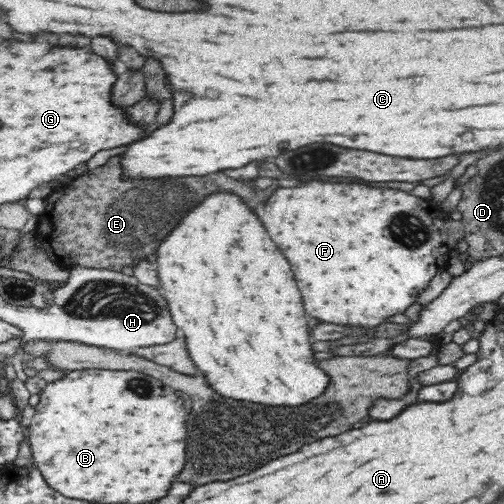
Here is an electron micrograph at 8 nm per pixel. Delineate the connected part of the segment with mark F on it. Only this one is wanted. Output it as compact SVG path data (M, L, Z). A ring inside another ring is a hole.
M308 180L302 184L296 184L292 188L276 188L272 196L264 204L264 216L262 222L270 234L270 238L278 244L278 248L286 254L288 262L294 270L294 280L298 284L298 290L302 294L304 308L310 316L342 325L362 325L364 327L376 327L382 324L385 317L390 315L402 314L406 308L414 304L416 297L426 286L428 282L447 267L450 256L454 248L448 246L446 234L440 232L434 224L434 220L446 220L445 216L436 218L436 214L444 215L444 211L434 200L422 199L415 195L396 190L396 188L372 188L366 184L346 184L346 182L322 182L322 180Z

